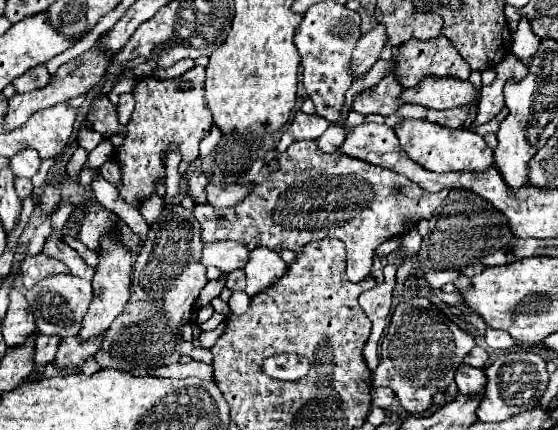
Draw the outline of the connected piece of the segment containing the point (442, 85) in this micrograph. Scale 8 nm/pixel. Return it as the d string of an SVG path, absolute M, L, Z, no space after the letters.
M428 76L420 80L420 86L404 90L400 98L408 104L422 104L432 110L448 110L480 102L480 90L470 80Z

